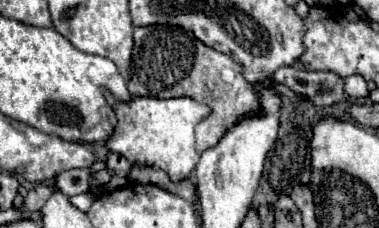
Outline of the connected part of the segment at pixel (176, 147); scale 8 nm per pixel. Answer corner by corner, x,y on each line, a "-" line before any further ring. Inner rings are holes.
106,88
104,96
110,108
116,112
116,128
106,140
110,152
122,154
130,164
148,164
152,168
164,170
172,182
180,182
190,176
198,164
198,152
194,148
194,126
210,114
206,104
200,104
192,98
150,98
150,96
132,96
132,100
116,100

